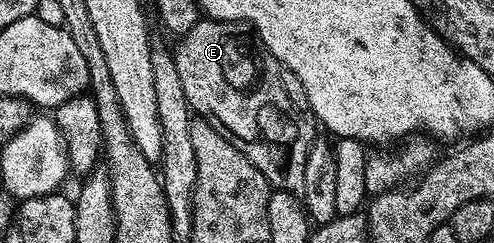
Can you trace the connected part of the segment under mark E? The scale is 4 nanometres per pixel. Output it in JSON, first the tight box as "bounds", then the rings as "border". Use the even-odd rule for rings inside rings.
{"bounds":[174,19,314,191],"border":[[[211,19],[197,20],[196,24],[188,33],[183,34],[179,38],[180,46],[177,47],[176,53],[174,52],[174,60],[176,62],[176,71],[178,79],[182,85],[184,98],[188,100],[189,110],[193,114],[199,115],[203,120],[211,123],[218,135],[226,138],[238,152],[246,159],[250,159],[252,166],[259,171],[269,183],[269,186],[276,191],[300,191],[304,187],[304,168],[308,159],[308,152],[310,146],[313,144],[311,133],[312,125],[314,126],[314,118],[308,108],[308,100],[302,91],[302,87],[298,83],[298,79],[293,73],[286,68],[286,66],[274,56],[273,53],[265,51],[251,36],[247,37],[244,33],[239,33],[237,26],[230,21],[213,21]]]}

